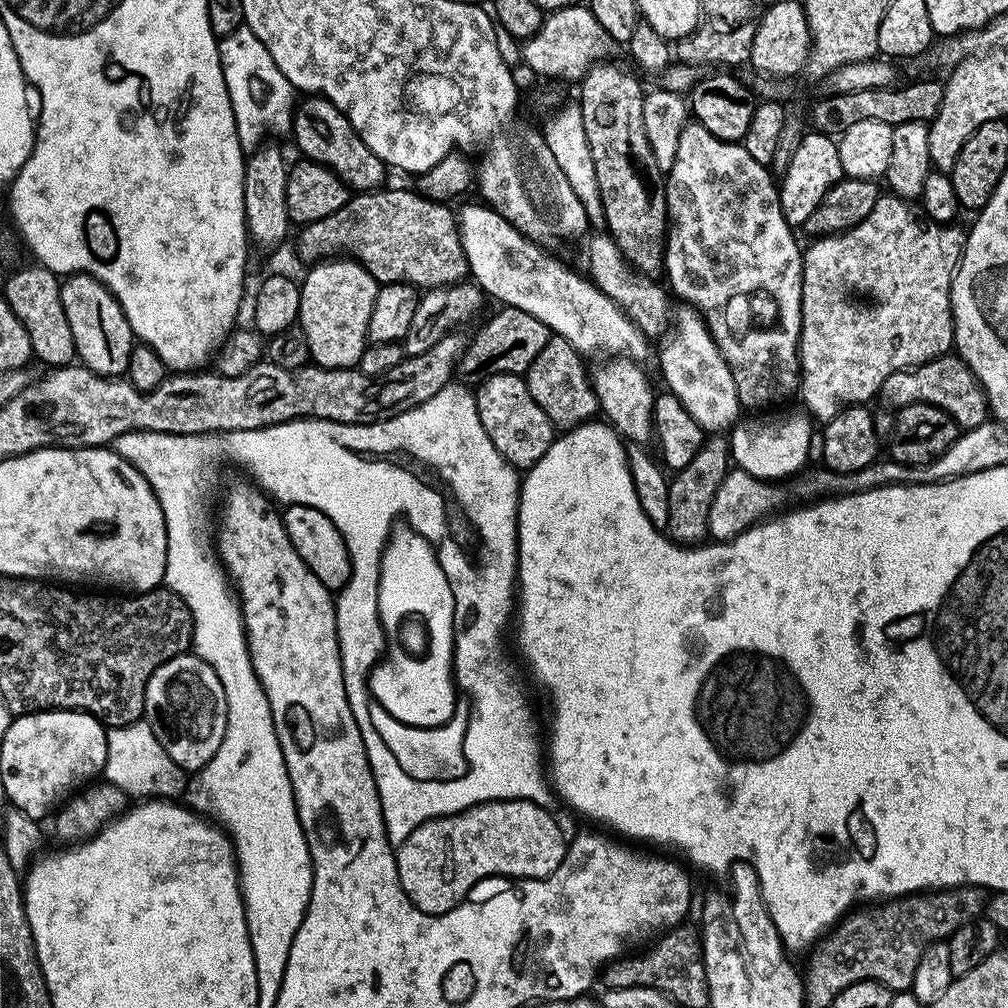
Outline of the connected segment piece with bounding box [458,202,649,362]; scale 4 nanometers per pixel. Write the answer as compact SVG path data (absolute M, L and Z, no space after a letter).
M484 202L479 203L459 209L458 219L471 279L484 294L501 300L501 305L534 314L534 318L548 327L549 333L566 338L581 354L627 353L631 359L643 361L649 341L609 296L599 292L596 285L579 271L571 272L562 261L555 260L535 240L526 239L495 208Z

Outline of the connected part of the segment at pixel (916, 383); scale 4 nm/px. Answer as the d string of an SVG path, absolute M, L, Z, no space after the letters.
M945 354L936 360L927 360L924 364L918 364L915 368L903 368L890 374L890 378L882 382L878 396L879 399L885 400L881 400L885 405L896 410L905 408L907 404L938 406L943 412L950 414L962 430L985 423L990 416L988 399L985 398L984 390L977 382L976 375L956 354Z

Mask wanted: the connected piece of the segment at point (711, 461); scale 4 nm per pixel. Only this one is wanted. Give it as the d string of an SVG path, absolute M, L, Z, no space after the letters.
M712 434L686 466L674 472L668 481L670 490L670 514L666 535L674 544L695 546L708 536L708 514L714 493L726 478L730 467L730 440L724 434Z

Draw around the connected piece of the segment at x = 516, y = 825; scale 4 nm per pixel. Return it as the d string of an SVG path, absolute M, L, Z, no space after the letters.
M491 800L465 812L422 822L395 849L402 890L418 910L441 916L461 907L464 892L487 876L540 880L554 874L569 841L549 809L529 800Z

